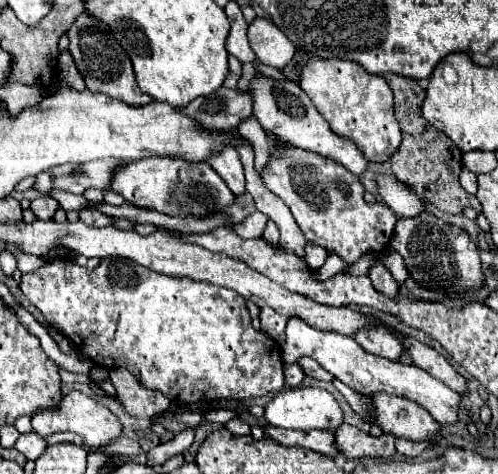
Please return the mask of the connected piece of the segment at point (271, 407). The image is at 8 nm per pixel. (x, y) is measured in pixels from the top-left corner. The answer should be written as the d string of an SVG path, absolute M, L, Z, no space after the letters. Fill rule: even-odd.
M295 387L285 389L265 407L265 419L273 427L285 427L285 429L339 429L343 425L343 409L335 401L335 397L319 387Z

